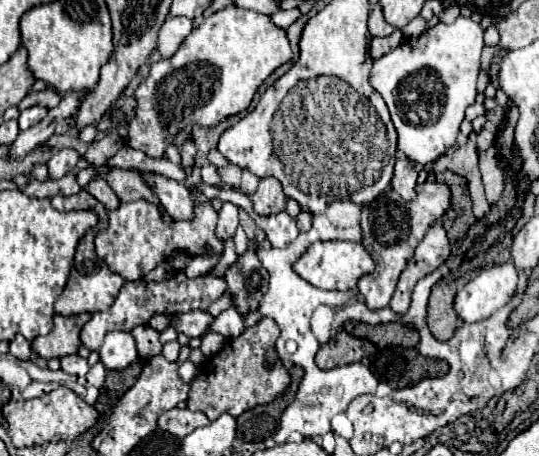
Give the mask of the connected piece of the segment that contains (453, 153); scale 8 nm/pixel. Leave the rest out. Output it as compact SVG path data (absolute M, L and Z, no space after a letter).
M473 132L467 140L467 144L459 150L447 150L441 158L437 158L433 172L457 172L467 178L469 182L469 192L473 200L473 214L477 218L483 218L489 214L491 204L485 198L485 188L481 182L481 172L479 172L479 154L477 154L477 134Z

